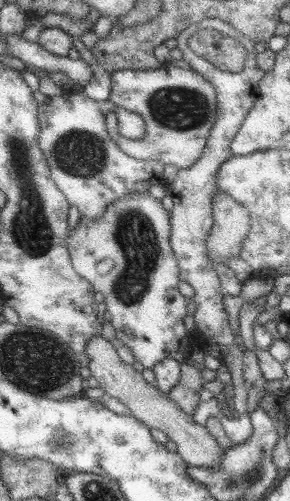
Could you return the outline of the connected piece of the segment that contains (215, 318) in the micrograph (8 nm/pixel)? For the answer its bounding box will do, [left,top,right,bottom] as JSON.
[166,19,264,361]

